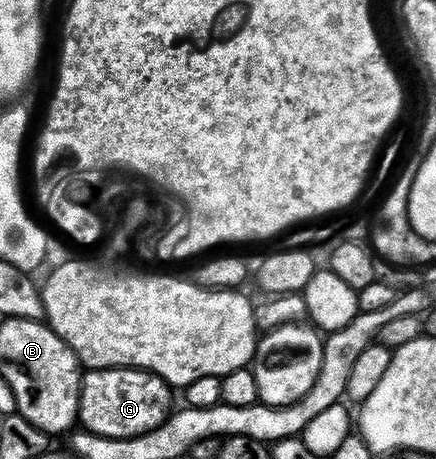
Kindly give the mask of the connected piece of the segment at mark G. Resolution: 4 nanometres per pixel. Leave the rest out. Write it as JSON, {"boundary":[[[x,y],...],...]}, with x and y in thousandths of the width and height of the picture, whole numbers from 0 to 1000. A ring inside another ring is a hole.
{"boundary":[[[216,804],[193,815],[186,834],[181,917],[202,941],[245,956],[337,948],[392,906],[397,856],[372,821],[330,804]]]}

